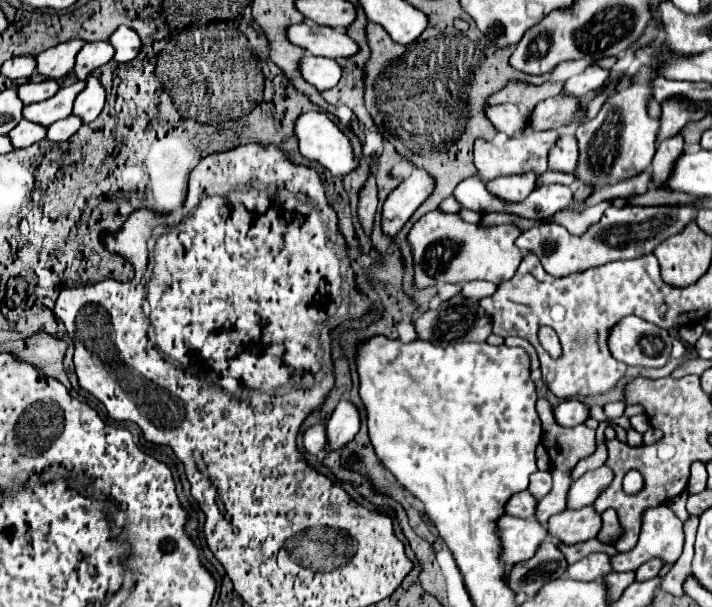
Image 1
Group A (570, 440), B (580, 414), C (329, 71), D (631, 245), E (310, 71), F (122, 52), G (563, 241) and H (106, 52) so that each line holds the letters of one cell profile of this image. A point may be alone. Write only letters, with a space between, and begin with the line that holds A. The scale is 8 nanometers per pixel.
A
B
C E
D G
F
H

